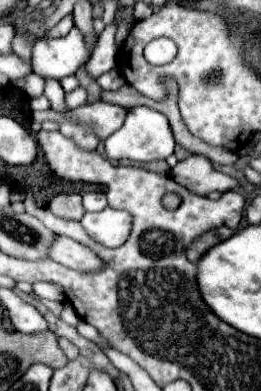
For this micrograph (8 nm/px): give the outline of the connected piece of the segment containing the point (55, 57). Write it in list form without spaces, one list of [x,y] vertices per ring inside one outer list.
[[[73,28],[63,38],[37,40],[33,46],[33,72],[43,78],[65,78],[75,74],[91,56],[85,34]]]

